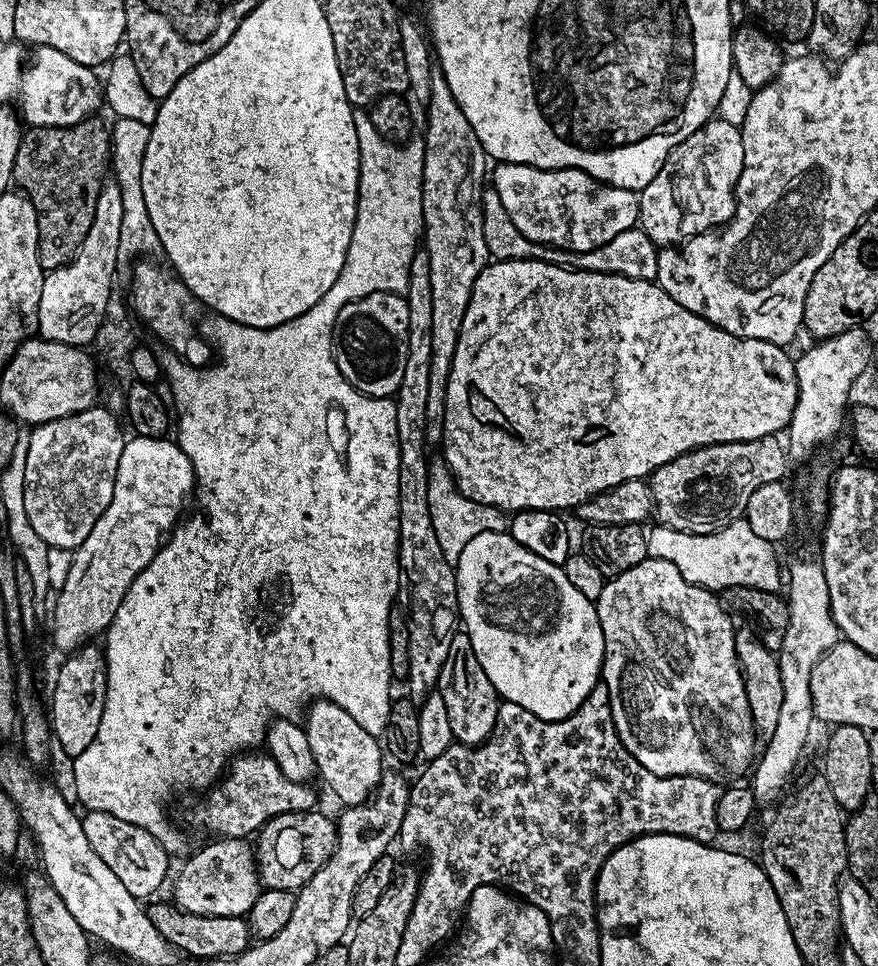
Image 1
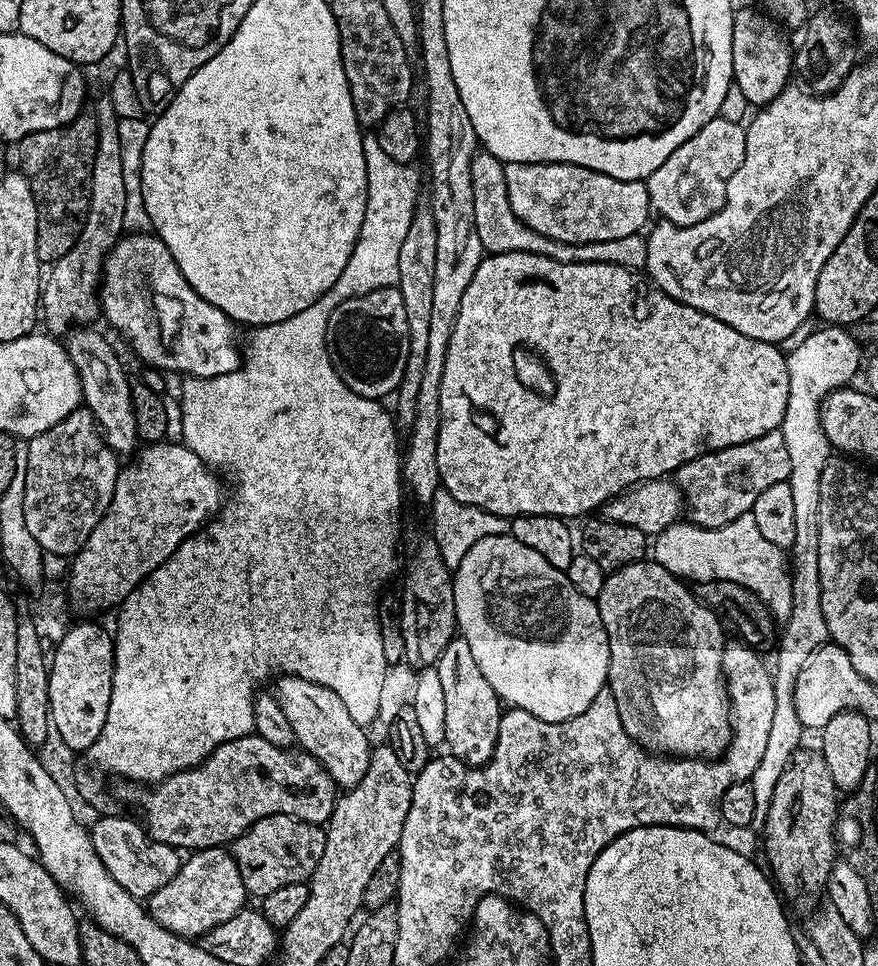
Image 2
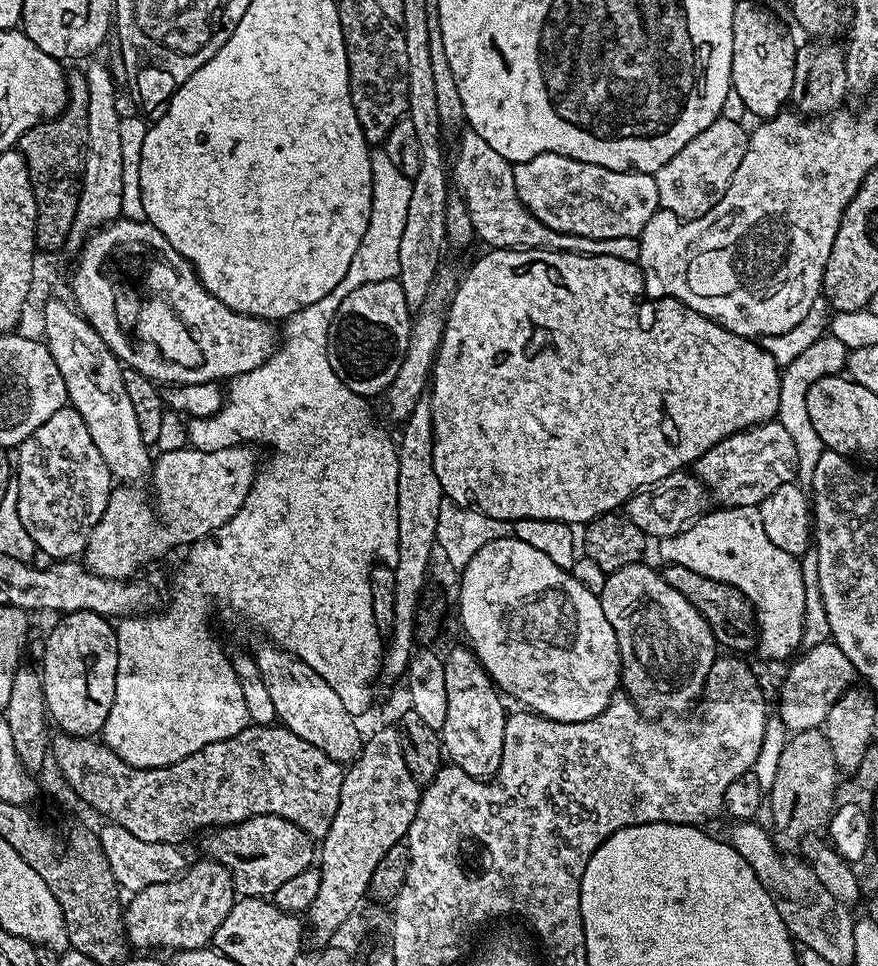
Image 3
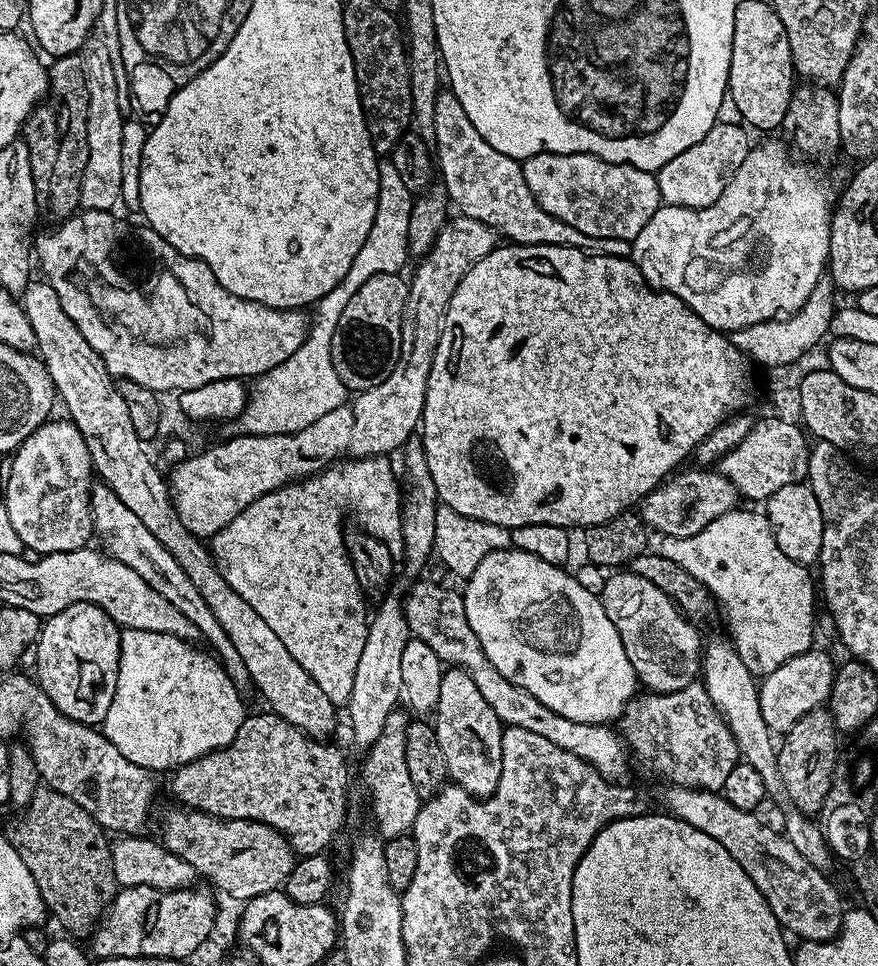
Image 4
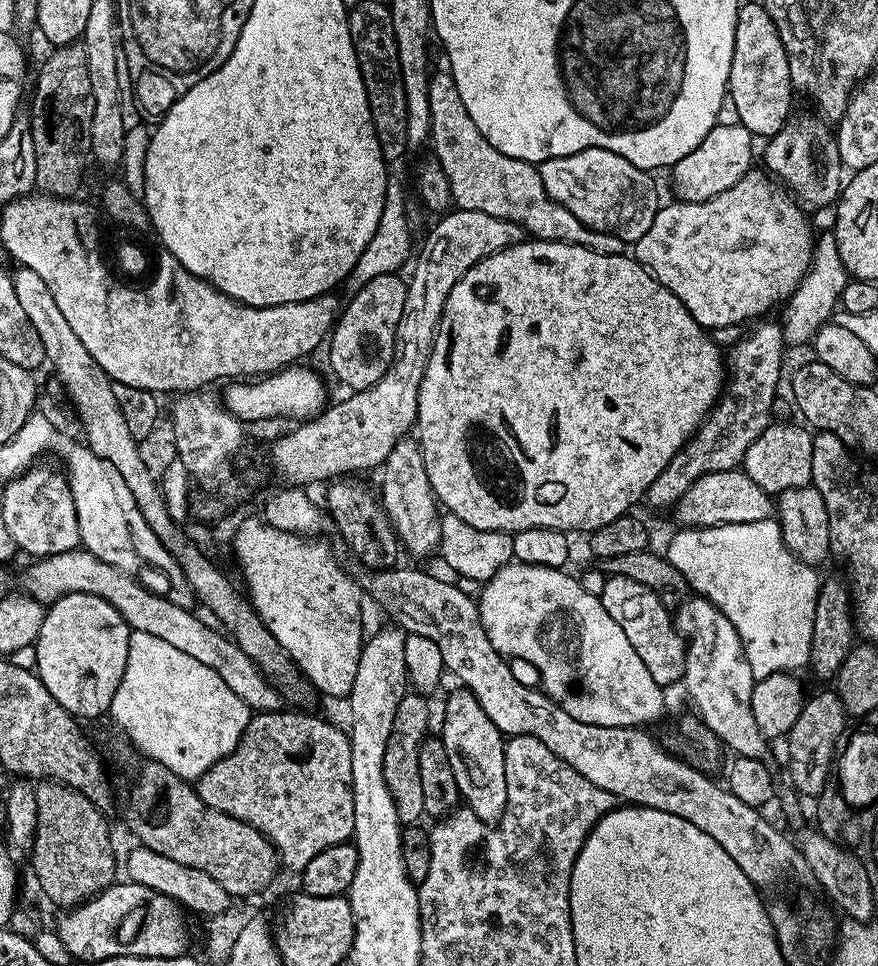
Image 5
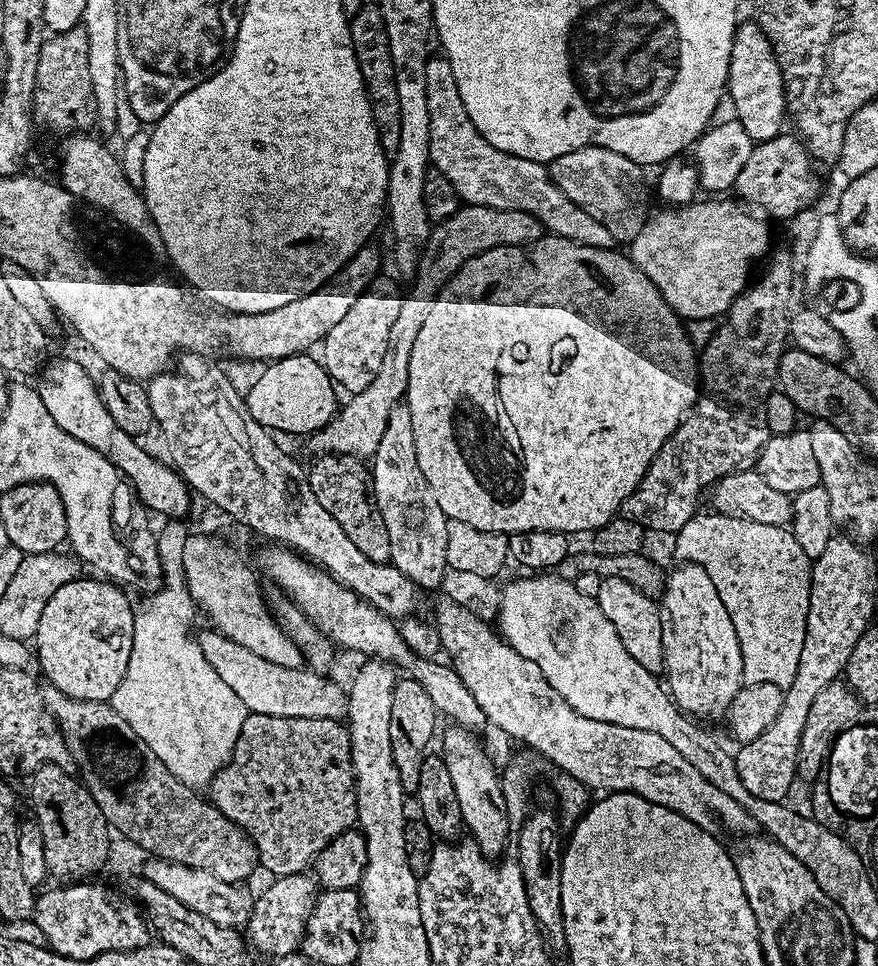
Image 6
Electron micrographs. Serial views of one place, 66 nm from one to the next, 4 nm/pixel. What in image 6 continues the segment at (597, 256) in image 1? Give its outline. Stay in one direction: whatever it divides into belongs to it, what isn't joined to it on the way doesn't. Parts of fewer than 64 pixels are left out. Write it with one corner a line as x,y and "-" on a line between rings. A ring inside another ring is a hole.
440,54
433,55
426,66
426,103
430,106
430,158
432,164
439,172
446,174
446,178
450,178
454,190
460,195
464,204
490,206
498,210
522,210
526,214
534,214
534,218
538,218
538,222
544,227
545,233
573,240
582,246
610,249
617,247
618,242
614,238
614,234
610,234
610,230
606,230
606,226
602,226
602,222
598,222
598,218
590,218
590,214
586,214
586,210
576,207
574,202
570,202
570,198
566,198
566,194
562,194
562,190
558,190
547,167
541,161
506,154
502,150
490,146
490,142
486,142
486,138
482,138
482,134
478,134
478,130
474,126
474,122
470,122
470,114
466,114
466,106
458,94
458,82
454,78
454,70
448,59

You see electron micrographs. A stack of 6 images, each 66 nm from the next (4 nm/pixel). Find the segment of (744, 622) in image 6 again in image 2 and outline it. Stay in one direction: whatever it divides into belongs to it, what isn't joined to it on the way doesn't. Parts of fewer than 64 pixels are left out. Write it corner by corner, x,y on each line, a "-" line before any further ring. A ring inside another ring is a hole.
752,515
739,516
721,528
699,528
691,522
677,522
662,530
651,541
650,556
685,582
725,580
746,586
768,606
777,621
789,619
794,606
792,570
785,549
779,548
762,530

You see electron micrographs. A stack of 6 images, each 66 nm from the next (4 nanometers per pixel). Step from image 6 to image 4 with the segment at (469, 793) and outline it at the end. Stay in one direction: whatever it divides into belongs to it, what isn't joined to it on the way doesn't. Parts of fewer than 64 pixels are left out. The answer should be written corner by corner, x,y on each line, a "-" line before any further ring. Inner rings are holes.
445,667
434,709
435,716
438,746
442,746
449,777
472,796
487,798
494,795
502,778
502,734
505,725
501,724
498,714
490,710
490,702
482,698
474,678
470,678
466,670

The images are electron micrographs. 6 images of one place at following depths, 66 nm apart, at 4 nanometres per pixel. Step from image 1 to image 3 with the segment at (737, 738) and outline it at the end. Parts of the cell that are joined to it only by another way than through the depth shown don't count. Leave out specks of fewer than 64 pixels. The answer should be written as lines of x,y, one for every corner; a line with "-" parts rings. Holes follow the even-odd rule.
648,562
607,573
598,595
602,614
618,638
620,682
629,698
651,716
680,712
694,704
705,691
718,655
706,618

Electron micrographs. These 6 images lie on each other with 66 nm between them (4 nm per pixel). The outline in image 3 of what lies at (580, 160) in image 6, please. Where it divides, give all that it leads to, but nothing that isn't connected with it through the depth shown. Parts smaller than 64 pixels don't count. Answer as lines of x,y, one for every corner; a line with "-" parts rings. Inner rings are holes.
543,152
521,164
512,164
512,173
514,174
514,186
518,190
518,198
526,206
526,210
530,210
530,214
534,214
534,218
538,218
538,222
542,222
542,226
562,234
574,234
575,236
594,238
595,240
601,240
602,238
630,238
631,236
639,237
641,230
646,226
646,222
650,222
650,218
654,218
654,214
661,211
656,178
651,172
606,170
606,166
594,166
590,162
578,162
574,158
563,156
562,154

